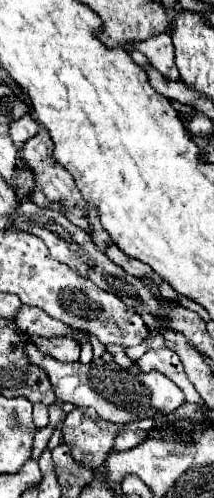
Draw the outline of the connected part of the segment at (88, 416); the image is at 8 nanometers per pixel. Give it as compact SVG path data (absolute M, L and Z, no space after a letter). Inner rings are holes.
M72 410L66 416L66 428L62 424L62 442L66 438L66 446L76 462L86 466L98 466L102 458L112 450L118 432L148 431L154 428L154 419L130 422L128 424L114 424L102 422L94 410Z

